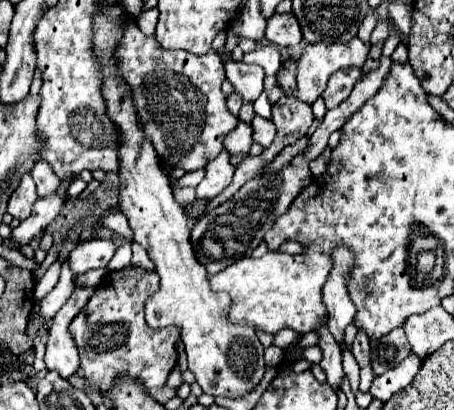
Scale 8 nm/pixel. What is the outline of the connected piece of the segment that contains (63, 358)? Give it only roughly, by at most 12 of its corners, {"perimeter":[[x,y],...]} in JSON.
{"perimeter":[[75,284],[49,328],[45,364],[69,378],[79,352],[69,324],[95,288]]}

